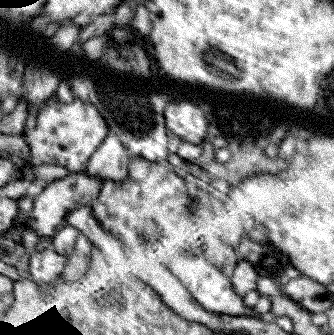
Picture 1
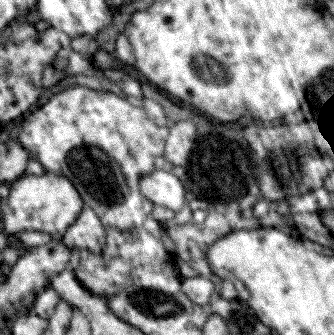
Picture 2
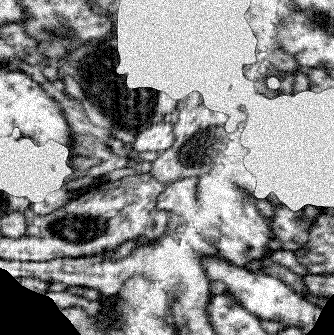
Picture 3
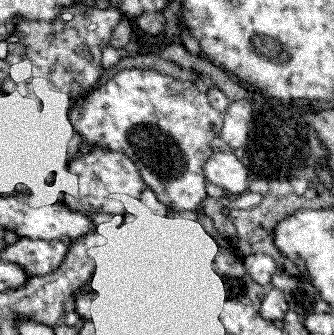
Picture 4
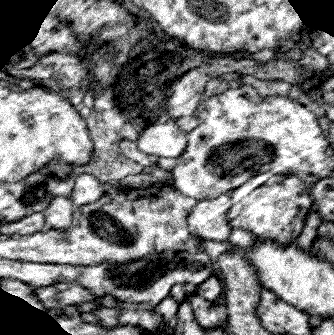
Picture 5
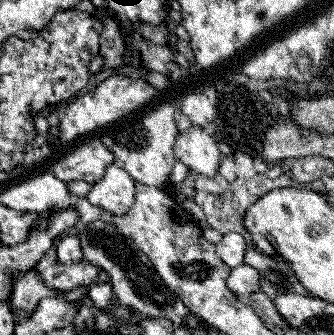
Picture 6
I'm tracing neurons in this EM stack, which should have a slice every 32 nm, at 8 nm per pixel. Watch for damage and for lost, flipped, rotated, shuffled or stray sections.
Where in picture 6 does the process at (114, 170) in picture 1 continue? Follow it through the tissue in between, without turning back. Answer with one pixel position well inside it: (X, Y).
(115, 194)

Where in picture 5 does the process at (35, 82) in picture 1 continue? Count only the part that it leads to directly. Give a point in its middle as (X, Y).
(327, 194)

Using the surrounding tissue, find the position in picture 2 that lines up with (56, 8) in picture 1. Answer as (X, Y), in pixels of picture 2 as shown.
(45, 8)

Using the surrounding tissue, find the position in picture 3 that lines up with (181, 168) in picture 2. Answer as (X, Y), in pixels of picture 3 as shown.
(157, 113)

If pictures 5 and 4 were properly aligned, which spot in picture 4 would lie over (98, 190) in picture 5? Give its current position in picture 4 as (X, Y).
(252, 261)

